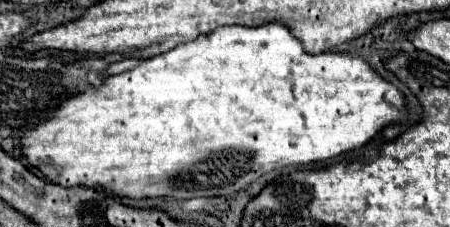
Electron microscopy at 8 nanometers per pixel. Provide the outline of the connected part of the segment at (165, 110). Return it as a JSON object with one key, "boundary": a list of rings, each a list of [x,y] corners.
{"boundary":[[[267,23],[261,27],[243,27],[243,25],[229,25],[229,27],[217,27],[215,31],[201,35],[199,39],[177,45],[167,53],[161,53],[157,57],[151,57],[149,61],[139,63],[137,67],[123,71],[119,75],[107,77],[99,87],[89,87],[77,95],[71,95],[61,103],[53,117],[41,121],[35,129],[27,129],[21,135],[21,153],[27,161],[37,161],[39,165],[51,165],[57,171],[57,183],[59,185],[79,185],[79,187],[99,187],[111,197],[129,197],[129,199],[155,199],[155,197],[167,197],[175,201],[195,199],[195,197],[225,197],[231,195],[263,173],[269,173],[279,167],[287,165],[303,165],[311,161],[323,161],[337,157],[345,151],[357,149],[365,145],[371,137],[375,137],[387,123],[405,121],[407,119],[407,107],[405,97],[399,89],[395,89],[391,83],[381,79],[365,59],[351,57],[343,53],[331,53],[331,55],[307,55],[301,47],[301,43],[291,35],[291,31],[281,23]]]}

